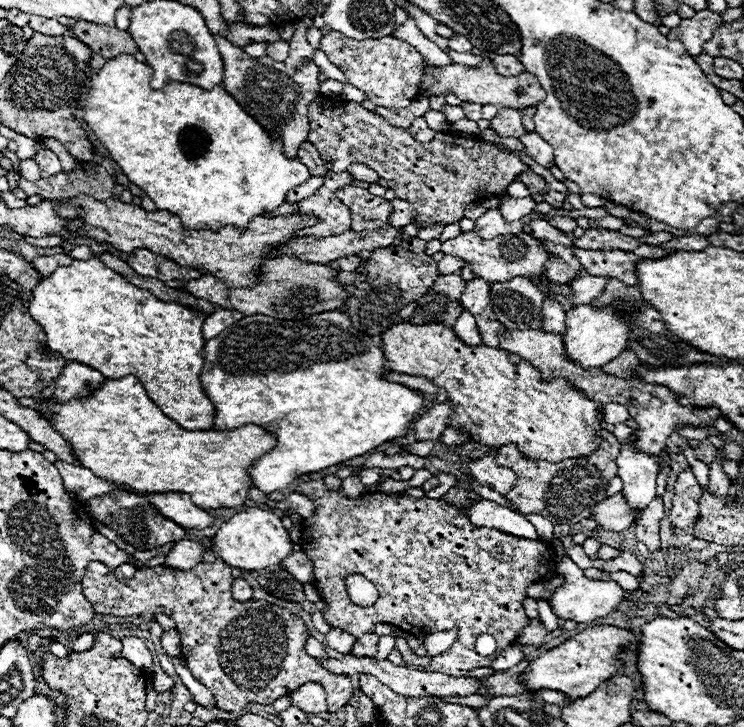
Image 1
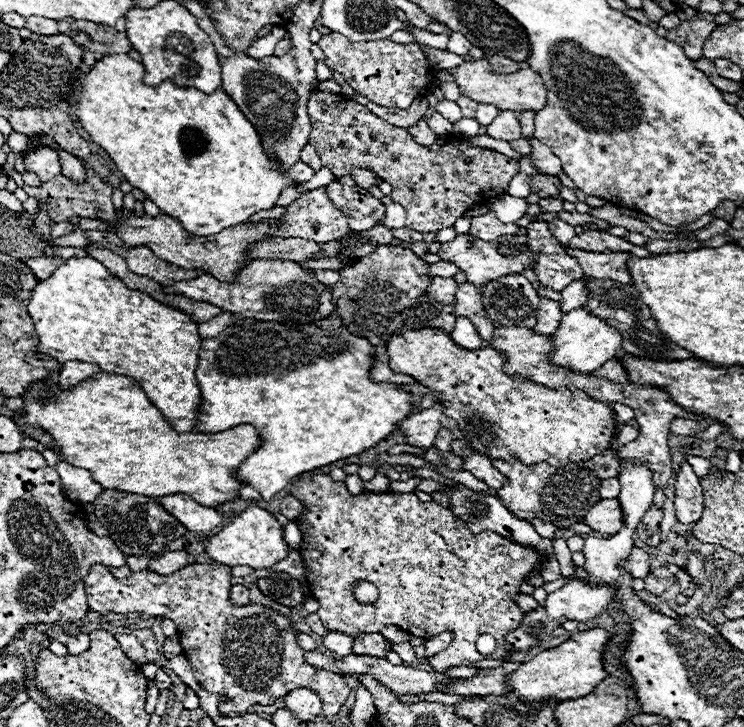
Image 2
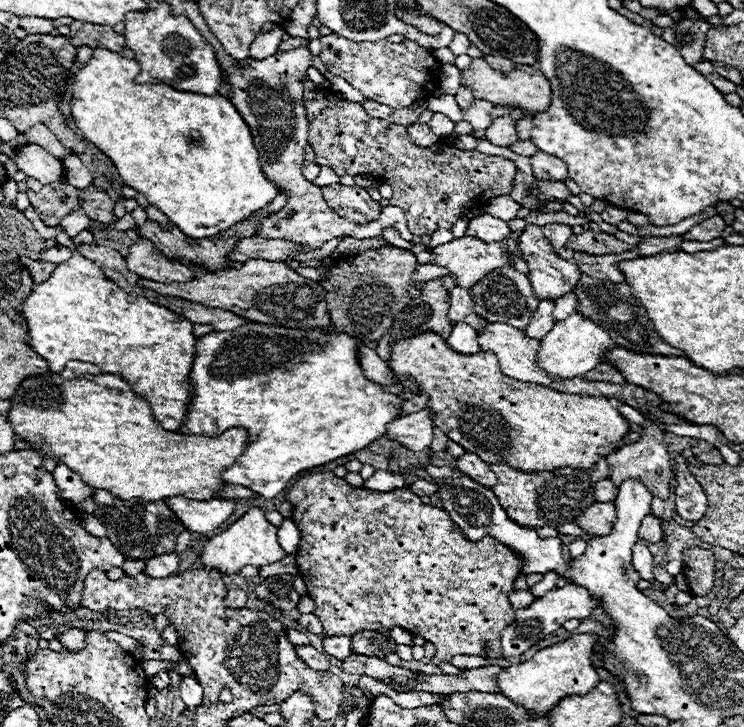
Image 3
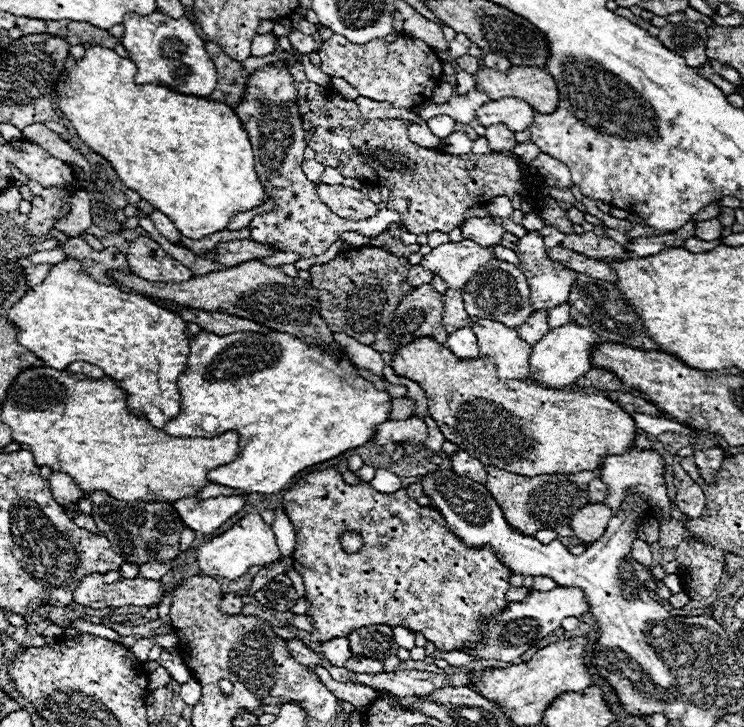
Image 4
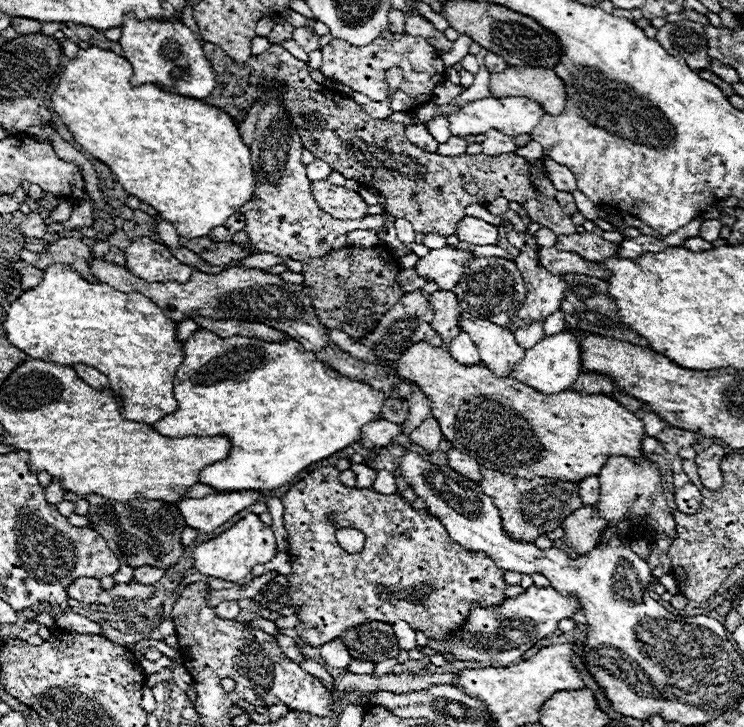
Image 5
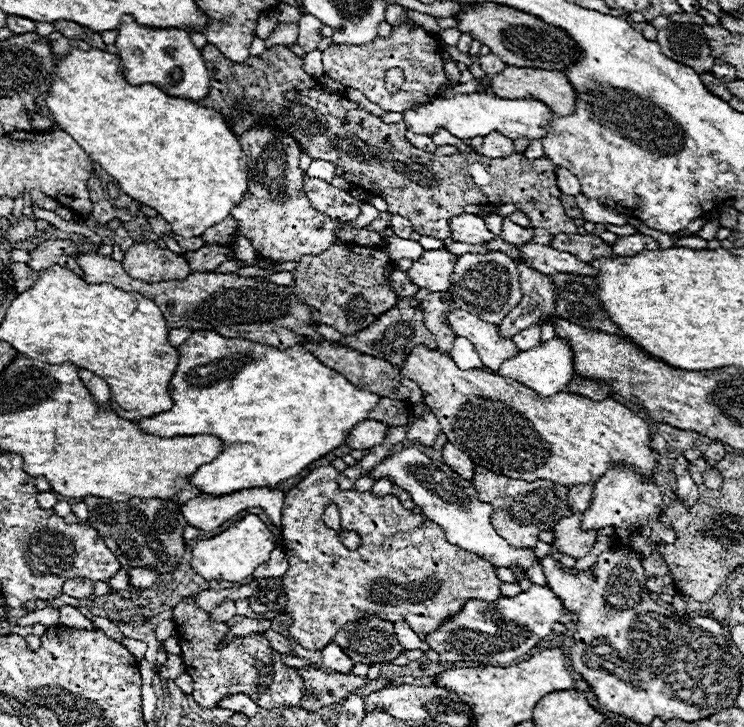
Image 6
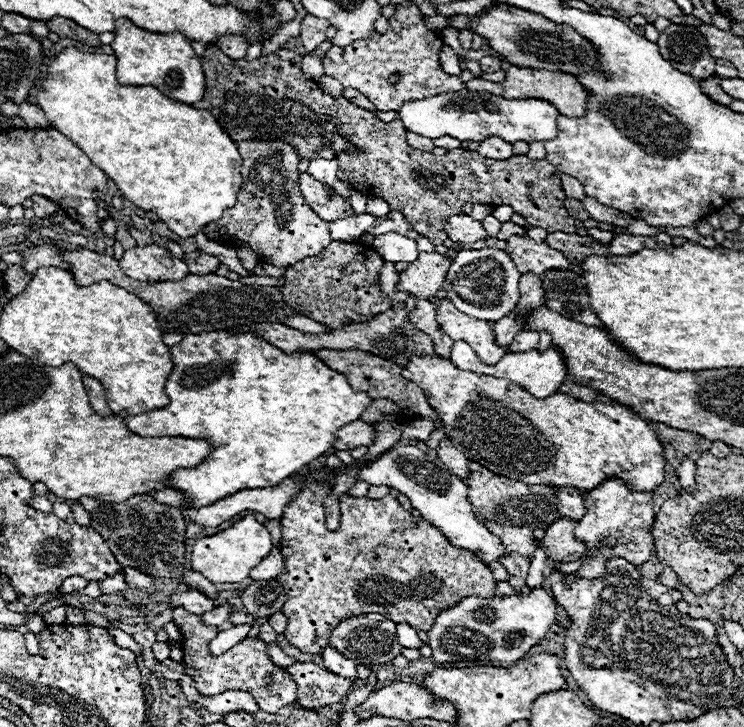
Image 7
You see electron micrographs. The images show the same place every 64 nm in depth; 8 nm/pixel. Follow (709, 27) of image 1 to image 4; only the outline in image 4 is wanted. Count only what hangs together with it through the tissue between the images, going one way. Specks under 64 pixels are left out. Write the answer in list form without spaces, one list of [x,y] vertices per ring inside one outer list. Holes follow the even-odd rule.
[[[676,22],[676,24],[666,24],[658,38],[660,42],[668,48],[680,54],[688,66],[698,68],[700,64],[704,66],[708,62],[706,56],[706,24],[702,22]]]

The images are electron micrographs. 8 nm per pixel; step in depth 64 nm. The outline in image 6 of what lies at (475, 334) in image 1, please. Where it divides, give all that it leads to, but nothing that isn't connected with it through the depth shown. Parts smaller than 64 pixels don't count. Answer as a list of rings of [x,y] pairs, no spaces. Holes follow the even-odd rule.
[[[456,338],[454,340],[454,348],[450,350],[450,356],[456,362],[456,366],[460,366],[460,368],[480,368],[480,370],[488,370],[480,362],[474,346],[466,338]]]

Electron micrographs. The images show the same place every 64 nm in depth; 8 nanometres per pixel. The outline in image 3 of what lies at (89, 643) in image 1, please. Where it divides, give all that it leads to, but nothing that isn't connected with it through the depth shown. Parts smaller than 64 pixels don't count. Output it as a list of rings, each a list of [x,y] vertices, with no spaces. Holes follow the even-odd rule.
[[[72,628],[60,635],[59,641],[70,651],[79,651],[84,648],[86,632],[81,629]]]

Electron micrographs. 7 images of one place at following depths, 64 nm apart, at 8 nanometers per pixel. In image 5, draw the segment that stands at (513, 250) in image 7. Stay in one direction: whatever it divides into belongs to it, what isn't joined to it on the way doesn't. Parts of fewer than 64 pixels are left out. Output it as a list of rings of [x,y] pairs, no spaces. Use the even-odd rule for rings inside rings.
[[[536,248],[538,262],[552,274],[588,274],[594,278],[608,280],[610,272],[600,268],[596,262],[588,262],[574,252],[560,252],[556,248]]]

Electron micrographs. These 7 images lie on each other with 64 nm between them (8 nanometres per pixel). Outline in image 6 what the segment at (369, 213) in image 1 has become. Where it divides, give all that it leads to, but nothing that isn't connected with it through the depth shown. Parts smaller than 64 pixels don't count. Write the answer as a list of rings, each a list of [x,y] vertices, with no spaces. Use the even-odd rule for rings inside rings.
[[[304,176],[304,192],[312,202],[312,206],[332,220],[348,222],[358,218],[360,214],[360,206],[348,192],[334,188],[324,180]]]

